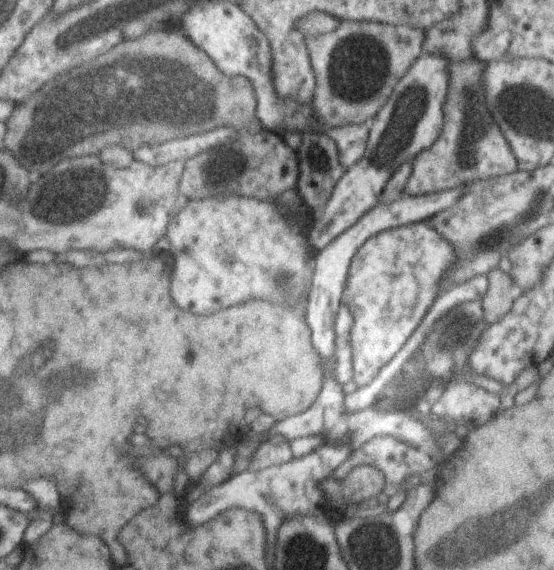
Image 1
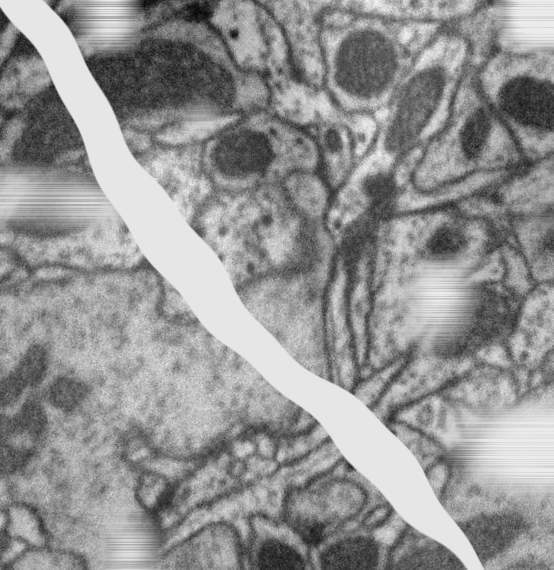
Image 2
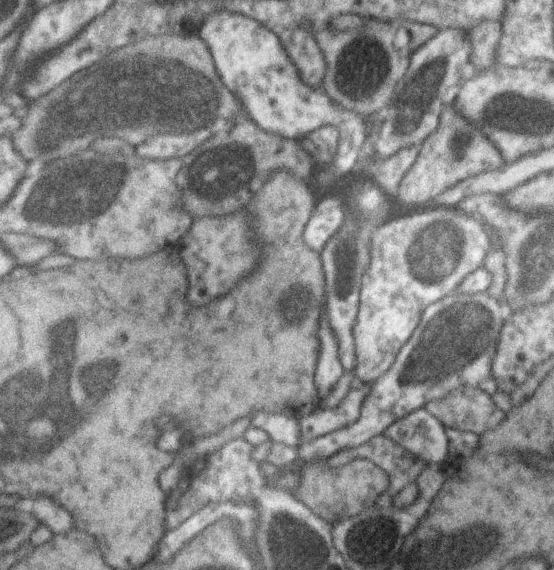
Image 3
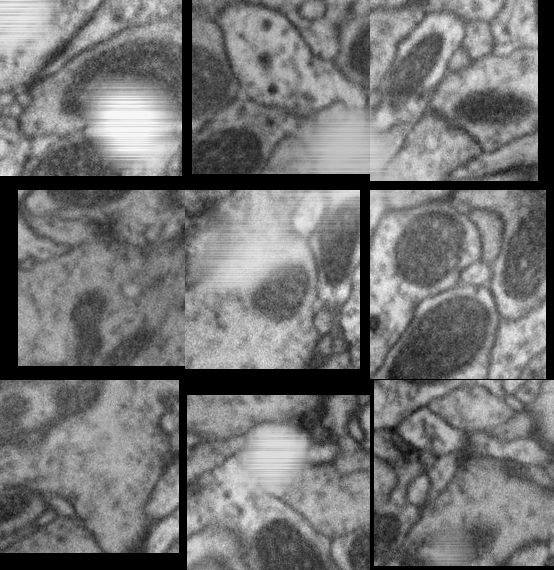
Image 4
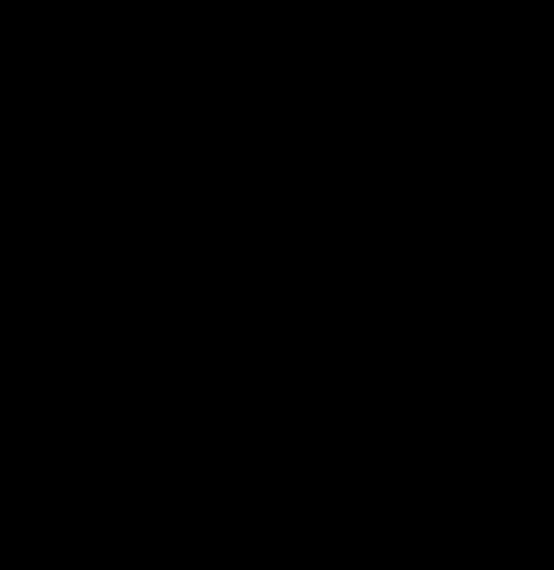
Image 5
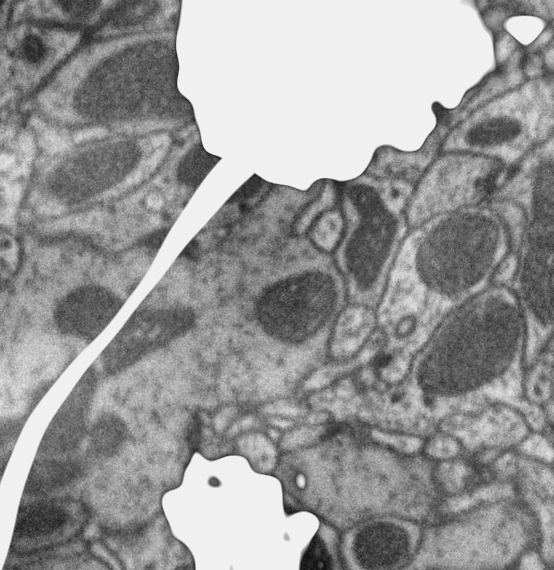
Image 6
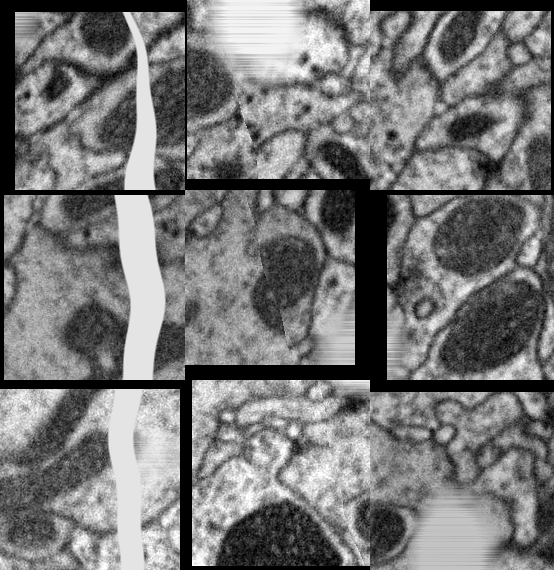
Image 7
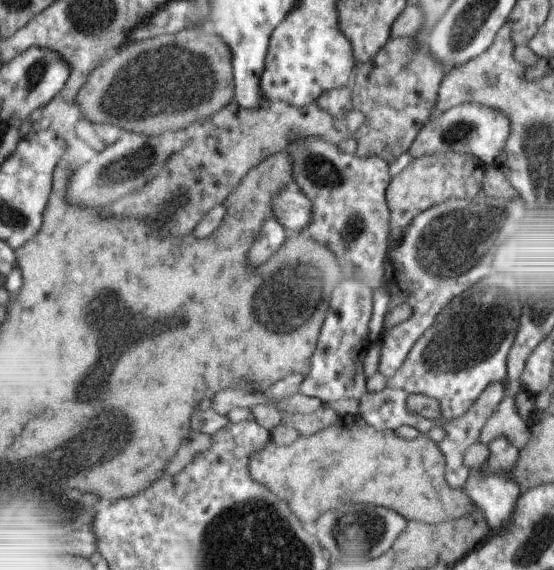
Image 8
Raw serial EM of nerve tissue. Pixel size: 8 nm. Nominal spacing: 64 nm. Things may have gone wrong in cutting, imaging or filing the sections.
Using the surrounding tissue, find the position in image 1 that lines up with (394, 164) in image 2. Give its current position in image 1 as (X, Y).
(382, 173)

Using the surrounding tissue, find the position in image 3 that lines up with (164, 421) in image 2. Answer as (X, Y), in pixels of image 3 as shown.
(179, 409)

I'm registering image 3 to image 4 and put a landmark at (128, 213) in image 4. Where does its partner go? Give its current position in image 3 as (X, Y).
(110, 228)

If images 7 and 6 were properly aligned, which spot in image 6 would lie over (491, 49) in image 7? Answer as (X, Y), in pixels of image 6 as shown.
(513, 63)

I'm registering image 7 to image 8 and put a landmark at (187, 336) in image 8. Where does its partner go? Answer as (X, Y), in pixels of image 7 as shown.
(193, 331)

